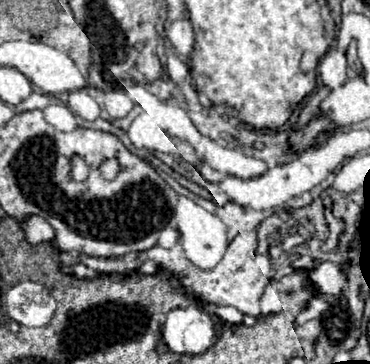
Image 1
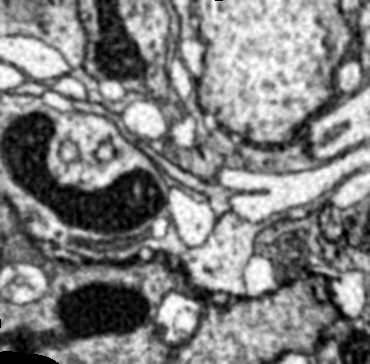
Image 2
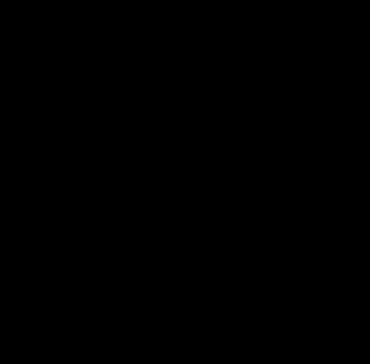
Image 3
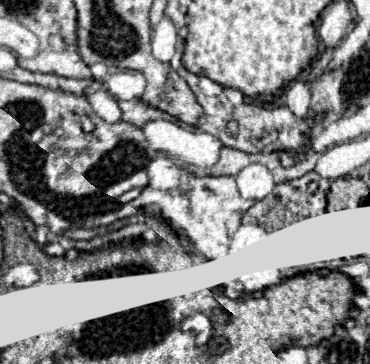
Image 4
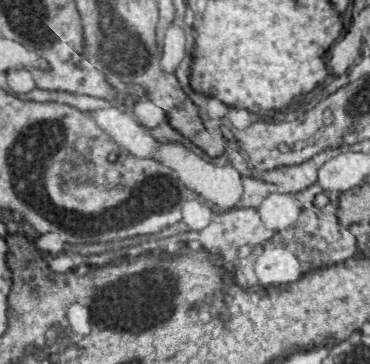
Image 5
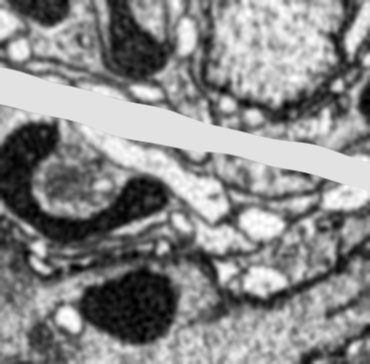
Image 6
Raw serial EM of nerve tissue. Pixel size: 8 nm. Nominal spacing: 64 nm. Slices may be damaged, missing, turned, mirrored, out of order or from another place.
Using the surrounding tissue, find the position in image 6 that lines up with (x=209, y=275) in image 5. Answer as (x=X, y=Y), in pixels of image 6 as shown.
(x=195, y=293)

